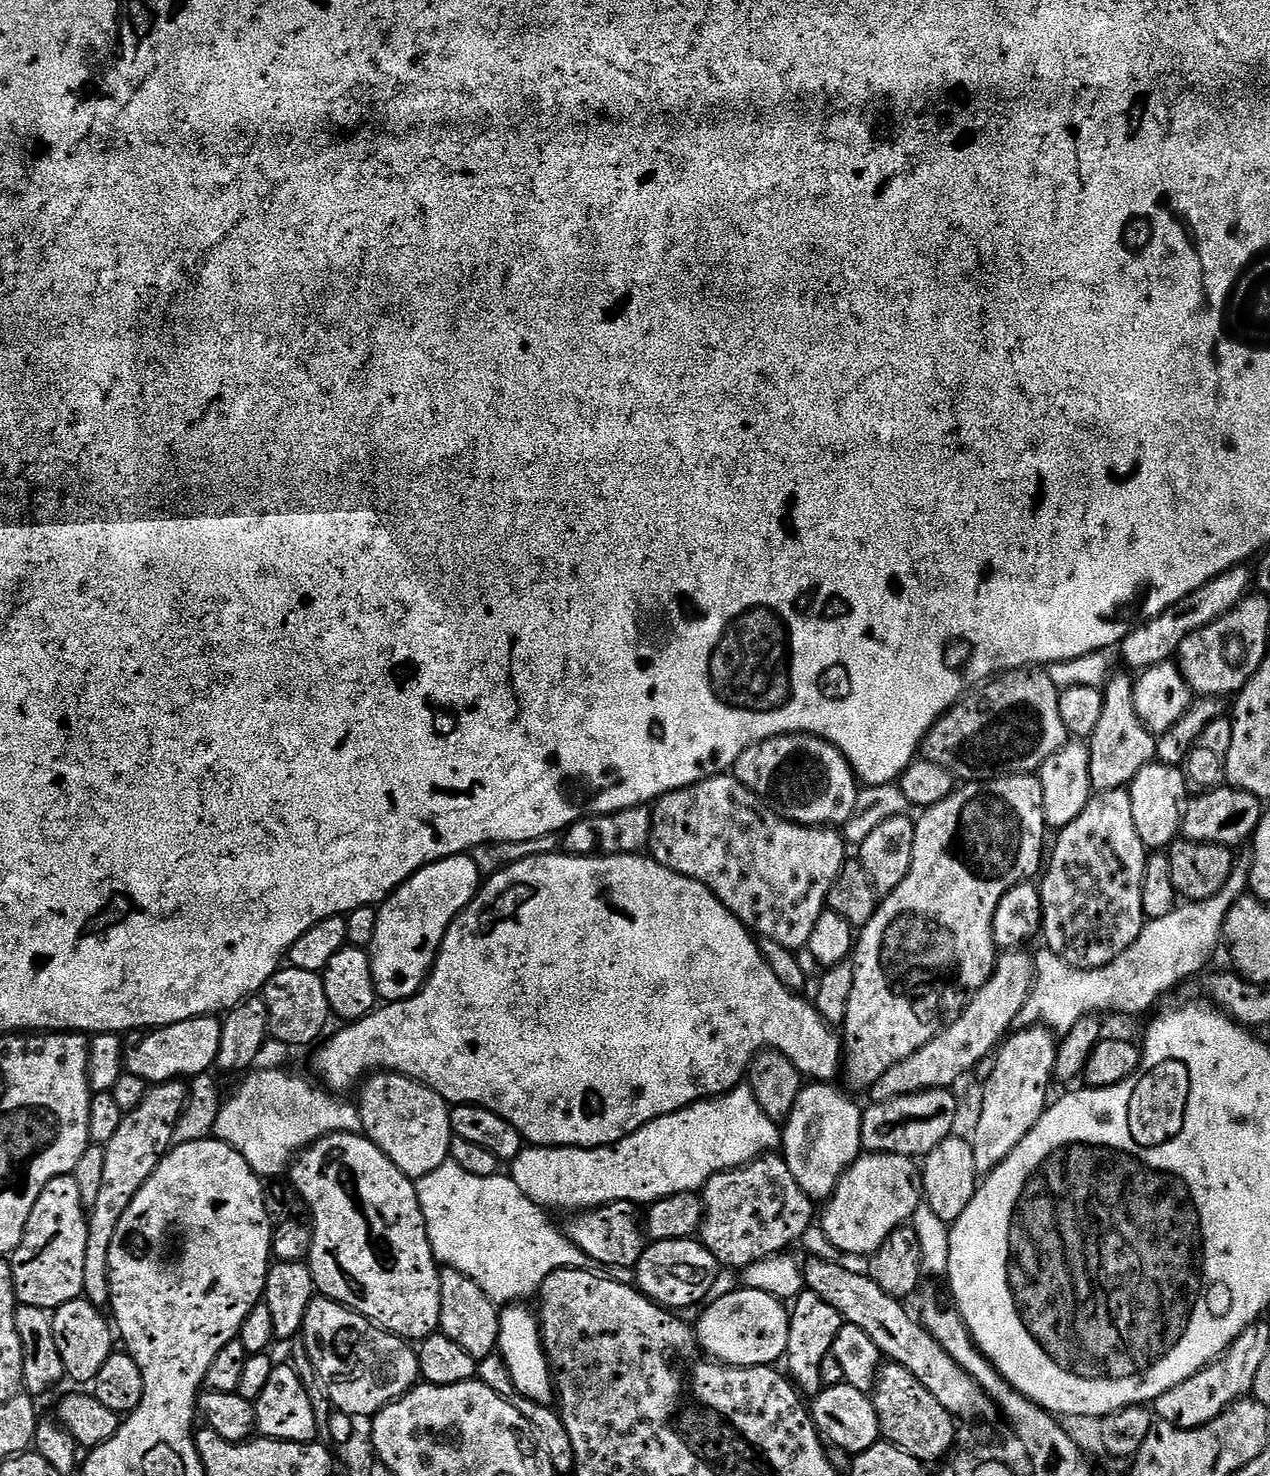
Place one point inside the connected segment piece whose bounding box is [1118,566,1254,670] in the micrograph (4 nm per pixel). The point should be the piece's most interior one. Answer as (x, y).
(1152, 642)

